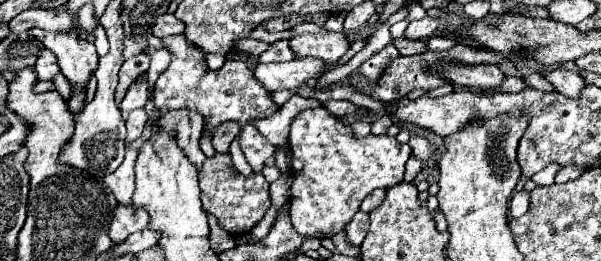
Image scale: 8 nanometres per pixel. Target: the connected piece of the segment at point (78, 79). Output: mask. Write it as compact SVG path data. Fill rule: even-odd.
M32 28L28 34L46 44L46 48L50 48L56 54L60 72L72 84L72 96L68 98L68 108L74 116L78 116L84 108L88 80L98 68L98 54L94 44L84 40L80 42L74 32L60 34L60 32L42 32L38 28Z

